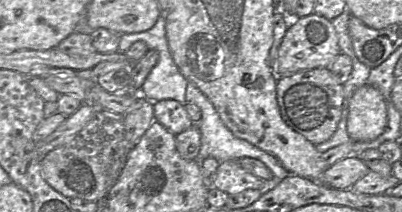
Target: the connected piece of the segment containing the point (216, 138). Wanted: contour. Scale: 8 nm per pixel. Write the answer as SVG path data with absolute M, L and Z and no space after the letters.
M191 82L187 83L186 103L195 104L201 111L201 119L197 124L201 134L201 145L197 161L201 162L206 158L214 158L219 163L228 160L238 160L243 157L255 158L261 161L272 173L273 179L282 180L290 174L282 167L277 159L271 154L257 148L249 142L235 137L223 124L218 113L206 96Z

